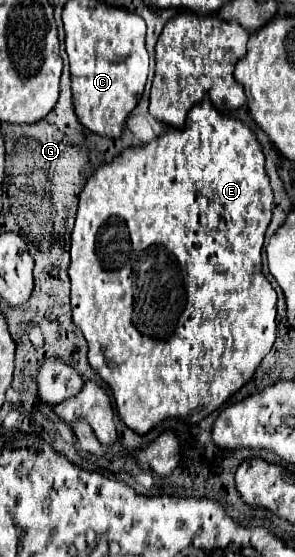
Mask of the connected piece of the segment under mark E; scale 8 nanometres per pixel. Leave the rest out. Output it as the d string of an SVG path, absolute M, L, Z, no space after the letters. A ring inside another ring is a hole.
M203 98L203 102L199 102L199 106L191 110L191 114L187 116L187 124L183 128L167 128L165 134L161 134L149 144L125 148L111 162L101 164L83 186L79 196L77 220L71 232L69 278L73 322L83 332L89 344L91 368L107 382L107 386L113 392L119 418L137 434L145 434L161 420L175 416L181 416L197 424L213 410L217 410L221 404L225 404L227 398L235 394L243 384L247 384L255 368L269 354L275 342L277 292L261 272L261 248L265 230L271 222L271 204L273 192L269 186L269 176L265 172L263 148L257 136L241 120L219 114L211 106L209 98Z

